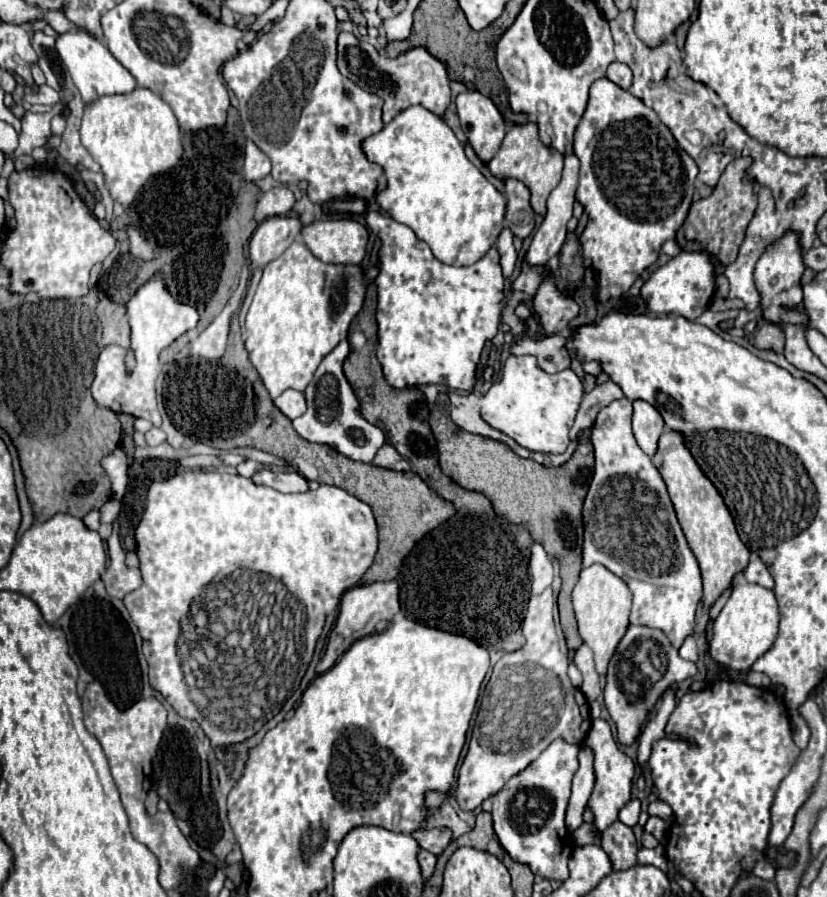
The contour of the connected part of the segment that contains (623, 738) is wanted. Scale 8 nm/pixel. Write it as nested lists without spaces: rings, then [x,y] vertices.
[[[629,625],[627,633],[619,641],[607,669],[605,677],[605,707],[617,725],[619,743],[629,747],[641,737],[641,727],[651,715],[653,707],[661,701],[663,693],[689,677],[695,677],[697,665],[679,657],[679,651],[667,641],[661,629],[651,629],[647,625]]]

